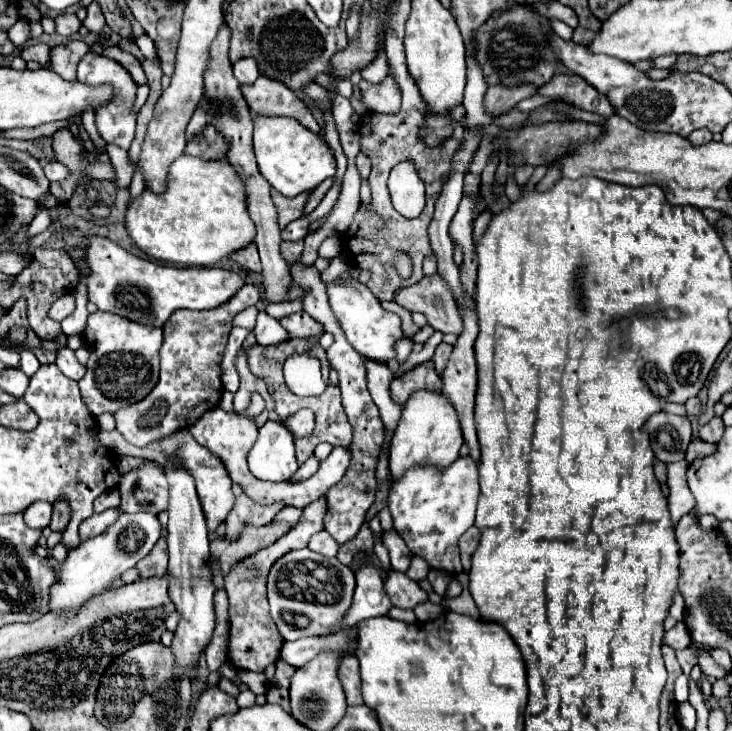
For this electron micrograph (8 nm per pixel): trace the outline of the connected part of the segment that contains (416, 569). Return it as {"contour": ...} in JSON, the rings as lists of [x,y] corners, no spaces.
{"contour":[[[411,558],[411,566],[409,566],[409,570],[405,572],[411,580],[415,580],[415,582],[419,582],[419,580],[423,580],[425,576],[427,576],[427,572],[429,572],[429,566],[425,564],[425,560],[419,560],[419,558]]]}

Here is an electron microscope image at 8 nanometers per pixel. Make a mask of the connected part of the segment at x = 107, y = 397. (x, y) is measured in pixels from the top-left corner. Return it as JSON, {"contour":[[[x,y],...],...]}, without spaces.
{"contour":[[[99,310],[89,314],[85,344],[91,356],[85,376],[79,380],[79,388],[83,402],[95,416],[117,412],[123,406],[139,402],[155,388],[159,380],[159,350],[163,344],[163,332],[159,328],[131,324],[121,316]]]}

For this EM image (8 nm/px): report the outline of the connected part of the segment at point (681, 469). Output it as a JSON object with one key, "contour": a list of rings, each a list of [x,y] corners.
{"contour":[[[681,460],[681,462],[675,462],[675,464],[667,466],[667,476],[669,476],[669,480],[667,480],[667,486],[669,486],[669,512],[671,512],[673,524],[677,524],[677,520],[683,514],[693,512],[693,508],[695,508],[695,498],[689,492],[689,486],[687,486],[687,468],[689,468],[687,460]]]}

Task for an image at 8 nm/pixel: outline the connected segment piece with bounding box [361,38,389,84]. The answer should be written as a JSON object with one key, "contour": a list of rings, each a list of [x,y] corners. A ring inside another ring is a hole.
{"contour":[[[383,38],[383,41],[381,41],[381,48],[383,49],[378,52],[377,58],[361,71],[362,78],[372,84],[381,83],[389,72],[384,46]]]}

